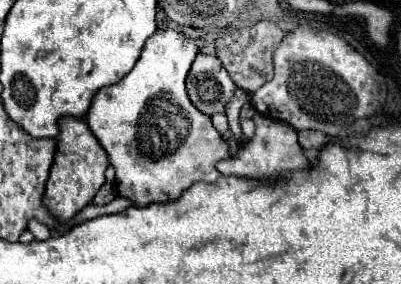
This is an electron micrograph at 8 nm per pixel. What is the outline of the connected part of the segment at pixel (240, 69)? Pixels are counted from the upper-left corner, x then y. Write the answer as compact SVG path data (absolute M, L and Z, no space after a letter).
M258 21L250 27L244 27L238 31L228 29L228 33L222 33L222 37L216 39L216 51L218 51L218 59L230 73L232 81L240 89L254 93L256 89L260 89L266 81L270 81L274 77L272 55L282 39L284 39L284 31L274 21Z

